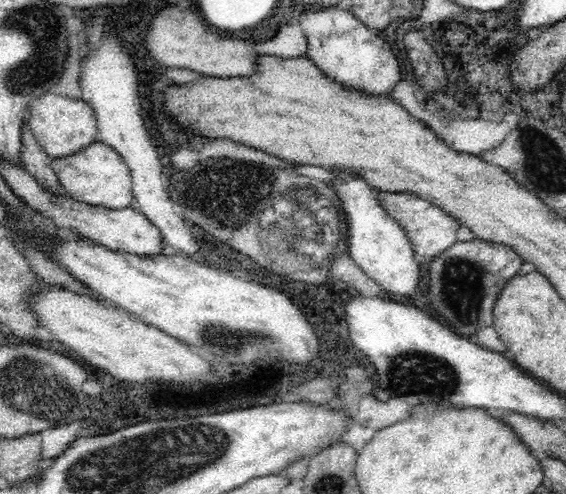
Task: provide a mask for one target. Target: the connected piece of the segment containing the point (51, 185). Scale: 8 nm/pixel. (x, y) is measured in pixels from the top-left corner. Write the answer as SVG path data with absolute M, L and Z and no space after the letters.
M27 119L22 125L22 166L35 177L37 183L43 187L45 193L63 194L59 179L51 167L52 159L43 151L31 133Z

